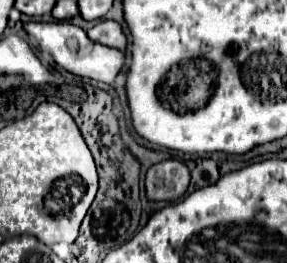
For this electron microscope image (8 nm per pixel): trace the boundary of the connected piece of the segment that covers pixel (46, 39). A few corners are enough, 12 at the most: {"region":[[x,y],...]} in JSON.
{"region":[[25,23],[63,69],[113,83],[125,51],[71,23]]}

